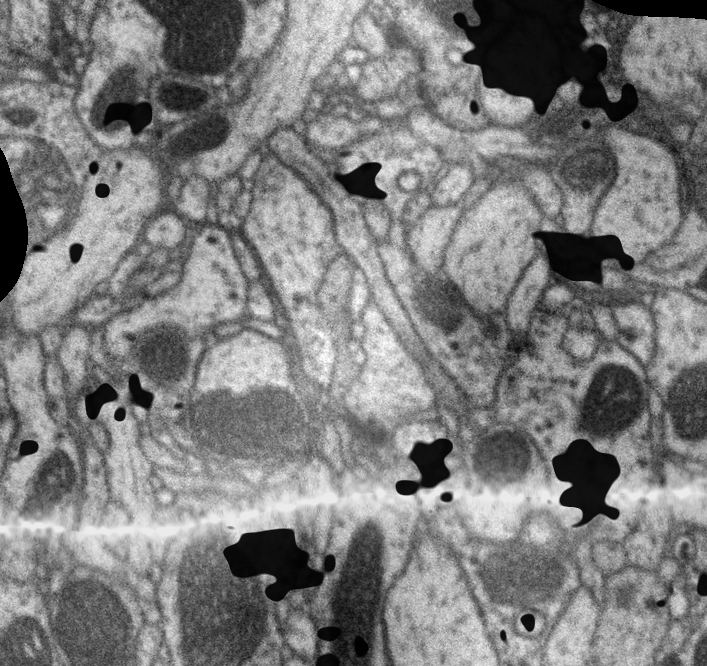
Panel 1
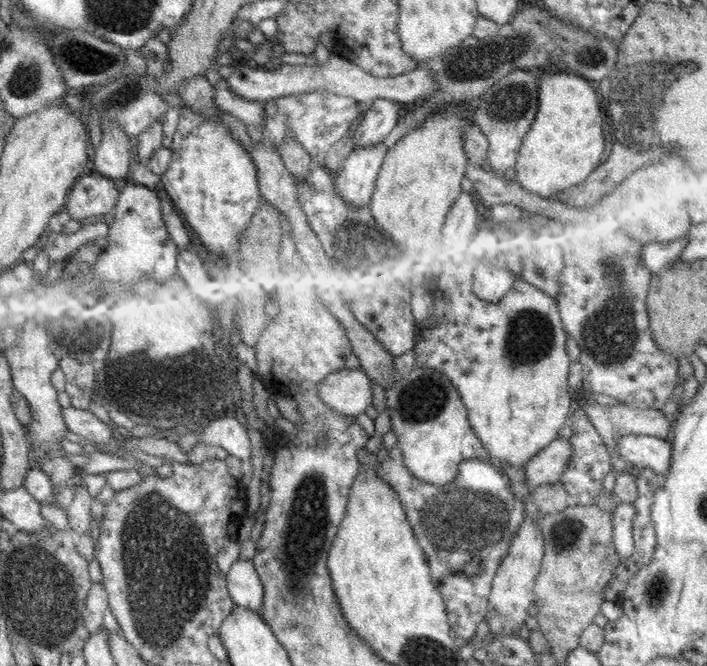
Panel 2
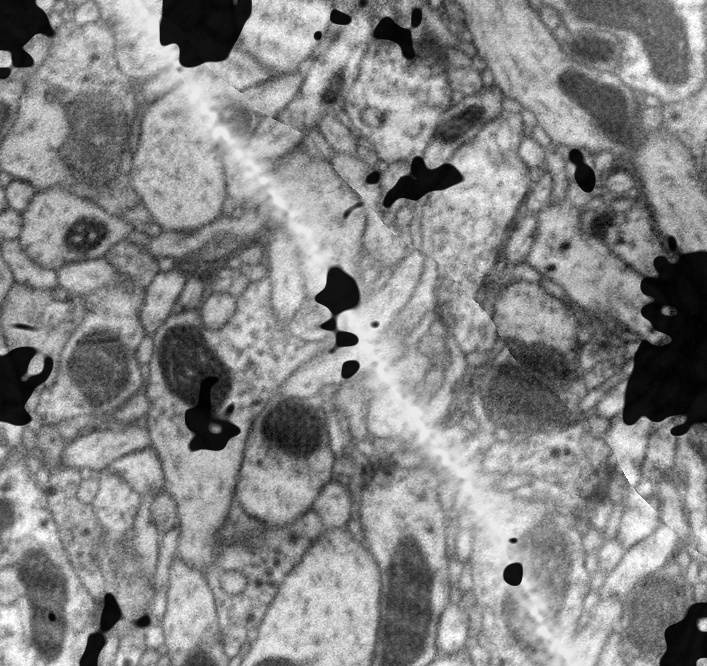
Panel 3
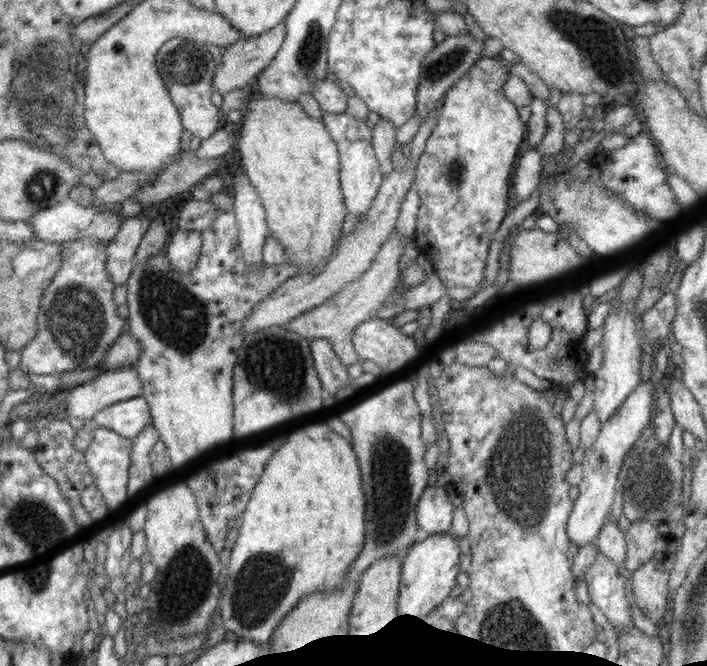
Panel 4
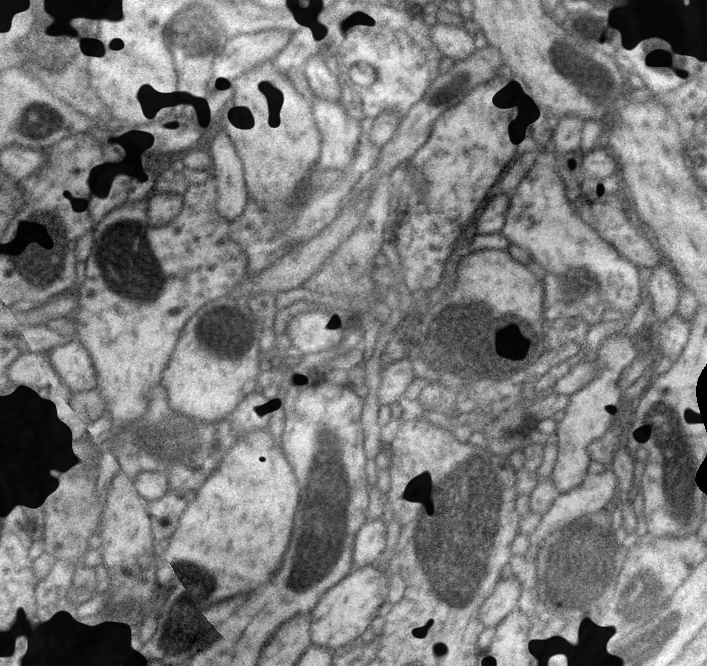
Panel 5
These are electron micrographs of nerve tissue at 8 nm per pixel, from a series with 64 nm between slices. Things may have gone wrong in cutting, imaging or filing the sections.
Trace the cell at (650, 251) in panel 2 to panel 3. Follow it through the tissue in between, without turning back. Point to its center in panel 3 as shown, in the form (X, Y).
(79, 277)

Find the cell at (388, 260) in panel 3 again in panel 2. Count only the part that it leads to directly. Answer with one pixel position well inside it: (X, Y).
(356, 180)

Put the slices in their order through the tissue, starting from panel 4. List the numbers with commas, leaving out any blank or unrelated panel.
4, 3, 5, 1, 2

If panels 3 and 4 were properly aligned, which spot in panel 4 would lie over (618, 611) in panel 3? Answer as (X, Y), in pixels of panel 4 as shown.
(609, 479)

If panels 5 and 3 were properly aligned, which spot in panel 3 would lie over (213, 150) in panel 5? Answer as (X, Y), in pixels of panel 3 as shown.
(265, 243)

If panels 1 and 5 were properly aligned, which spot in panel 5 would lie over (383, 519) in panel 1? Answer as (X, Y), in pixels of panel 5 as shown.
(312, 410)

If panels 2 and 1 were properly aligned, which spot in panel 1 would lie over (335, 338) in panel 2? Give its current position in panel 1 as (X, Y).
(421, 386)

